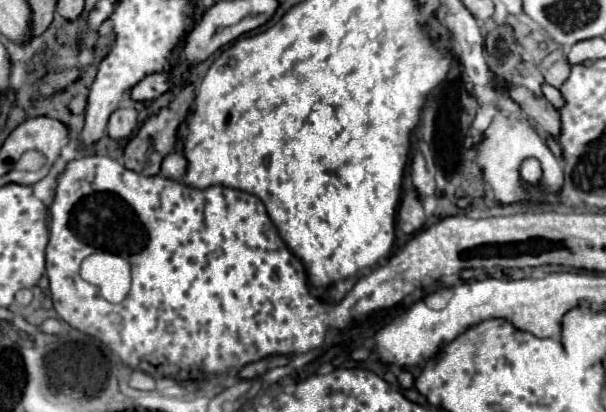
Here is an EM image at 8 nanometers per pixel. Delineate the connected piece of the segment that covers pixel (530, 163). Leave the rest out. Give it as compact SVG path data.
M525 159L521 165L521 177L527 187L533 187L541 181L541 165L537 159Z

